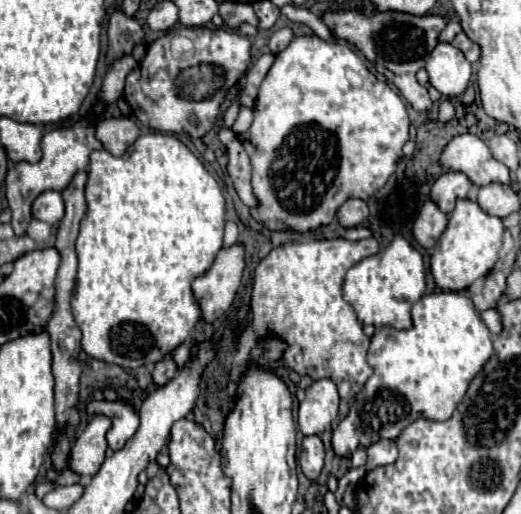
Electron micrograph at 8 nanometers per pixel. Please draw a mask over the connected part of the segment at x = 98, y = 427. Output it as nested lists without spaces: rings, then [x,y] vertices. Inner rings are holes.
[[[95,415],[85,431],[77,437],[73,445],[73,461],[69,467],[79,475],[95,475],[105,459],[107,451],[107,431],[111,429],[111,419],[105,415]]]

